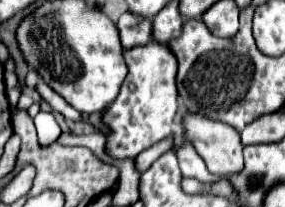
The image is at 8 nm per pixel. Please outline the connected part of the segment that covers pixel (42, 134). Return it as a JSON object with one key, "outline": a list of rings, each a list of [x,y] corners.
{"outline":[[[41,111],[41,113],[37,113],[37,117],[33,121],[35,121],[35,129],[37,129],[37,137],[39,137],[41,147],[47,147],[59,139],[61,129],[51,113]]]}

